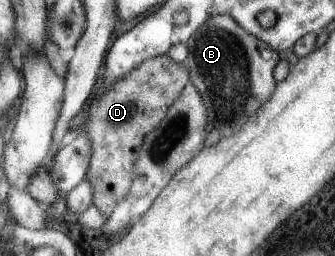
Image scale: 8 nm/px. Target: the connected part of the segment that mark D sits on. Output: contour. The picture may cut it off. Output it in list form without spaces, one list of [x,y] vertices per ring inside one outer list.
[[[165,53],[145,60],[111,88],[105,88],[105,92],[100,92],[90,103],[90,108],[85,110],[85,115],[90,117],[85,121],[85,130],[91,140],[86,179],[93,188],[92,204],[107,219],[131,188],[133,164],[139,158],[143,138],[164,120],[167,108],[177,100],[181,90],[187,86],[187,80],[189,72],[183,62],[175,62]]]

